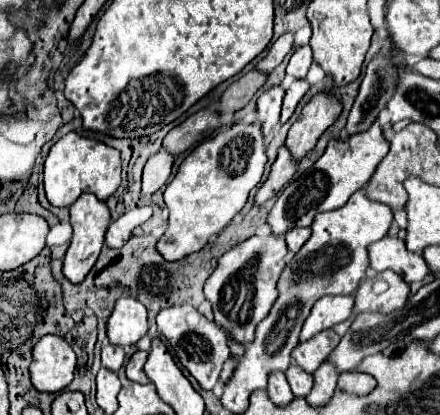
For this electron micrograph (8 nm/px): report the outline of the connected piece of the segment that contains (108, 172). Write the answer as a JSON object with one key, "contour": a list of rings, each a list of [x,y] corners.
{"contour":[[[71,131],[63,135],[51,149],[45,159],[43,185],[51,205],[69,207],[81,193],[93,193],[105,201],[121,183],[121,153],[115,147],[109,147],[97,139],[81,137]]]}

